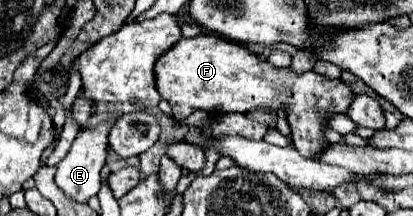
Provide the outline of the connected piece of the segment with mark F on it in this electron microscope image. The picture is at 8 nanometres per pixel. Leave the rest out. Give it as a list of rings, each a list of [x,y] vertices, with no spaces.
[[[200,34],[196,38],[180,38],[166,54],[162,54],[156,62],[156,88],[164,100],[170,102],[172,114],[178,122],[186,120],[194,110],[208,110],[208,112],[250,112],[256,108],[272,108],[278,110],[280,104],[286,102],[288,106],[288,122],[292,128],[292,144],[296,150],[310,158],[314,156],[322,146],[326,146],[324,138],[324,114],[326,112],[346,112],[352,102],[352,92],[342,80],[330,80],[322,74],[310,70],[300,76],[292,74],[288,68],[274,68],[268,62],[260,60],[250,50],[228,42],[216,34]]]

